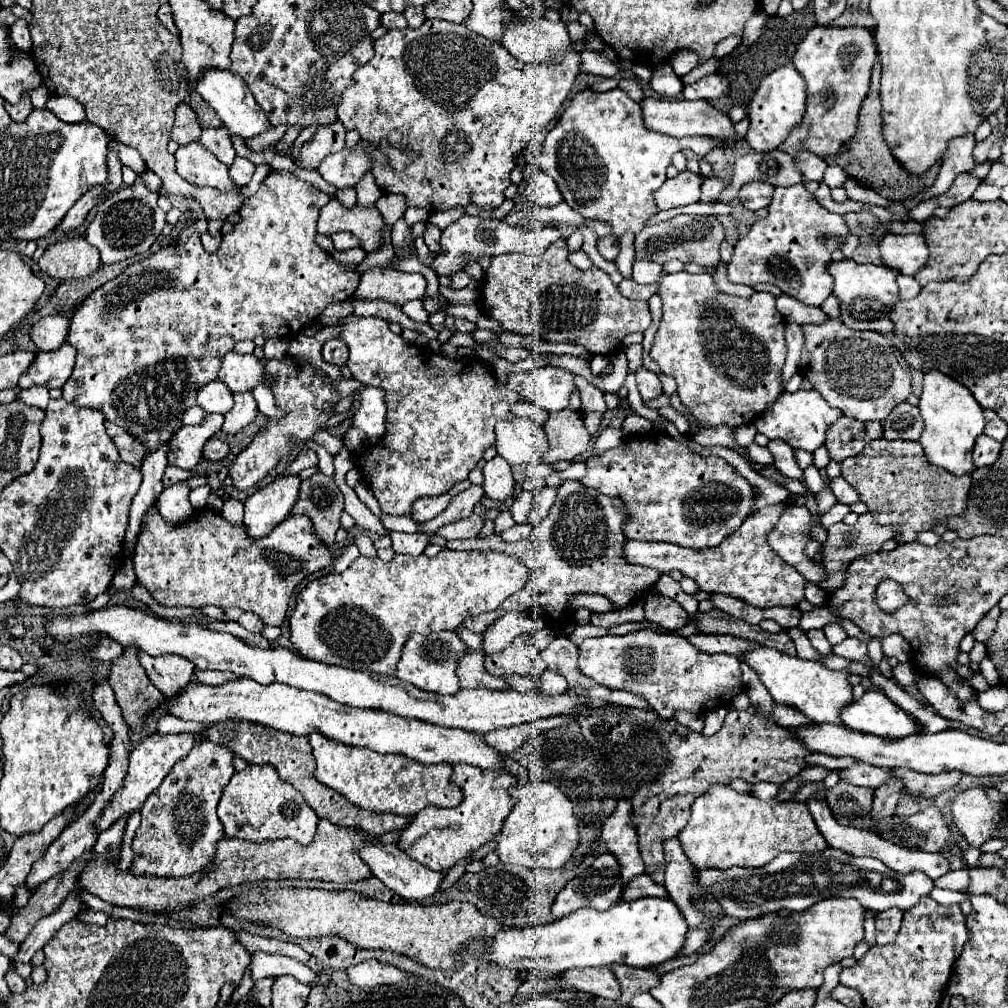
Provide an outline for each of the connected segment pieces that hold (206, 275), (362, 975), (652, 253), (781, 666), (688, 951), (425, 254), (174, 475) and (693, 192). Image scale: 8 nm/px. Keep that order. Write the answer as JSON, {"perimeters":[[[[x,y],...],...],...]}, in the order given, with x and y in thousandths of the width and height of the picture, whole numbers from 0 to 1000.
{"perimeters":[[[[269,169],[265,173],[265,177],[259,181],[259,187],[251,194],[247,194],[243,198],[243,202],[241,202],[241,206],[237,210],[241,218],[237,222],[233,222],[233,228],[229,232],[221,234],[221,242],[219,242],[215,252],[205,252],[201,248],[201,244],[199,244],[197,234],[193,234],[193,236],[188,236],[182,244],[174,244],[174,242],[172,244],[164,244],[158,250],[154,250],[152,254],[126,264],[116,276],[108,278],[106,282],[102,282],[94,290],[90,290],[88,296],[74,308],[74,312],[70,315],[66,337],[68,337],[70,343],[74,343],[76,357],[74,357],[72,373],[63,383],[63,397],[70,399],[74,403],[86,403],[86,405],[100,407],[106,417],[114,419],[116,423],[124,425],[130,433],[134,433],[146,448],[152,448],[152,446],[160,444],[162,440],[166,440],[170,437],[170,433],[182,423],[182,419],[180,419],[182,415],[180,413],[184,411],[184,407],[188,407],[189,403],[195,401],[195,387],[199,383],[203,383],[203,379],[209,379],[209,377],[215,375],[217,363],[221,359],[221,353],[225,349],[229,349],[231,343],[237,337],[251,337],[253,333],[261,333],[261,335],[283,333],[283,335],[289,335],[297,327],[301,327],[307,319],[314,317],[318,313],[318,310],[326,302],[340,300],[340,298],[350,294],[358,272],[354,268],[340,266],[326,250],[316,246],[314,240],[313,240],[314,212],[316,212],[316,206],[322,200],[326,200],[326,192],[314,188],[311,183],[297,179],[295,175],[291,175],[285,169]]],[[[364,952],[354,958],[344,960],[346,974],[352,978],[380,978],[380,976],[398,976],[404,972],[404,966],[396,960],[376,954],[376,952]]],[[[674,212],[662,220],[638,226],[630,234],[630,254],[636,258],[648,258],[652,262],[660,262],[662,258],[676,258],[676,260],[689,260],[695,264],[707,264],[713,260],[713,242],[717,240],[717,222],[709,214],[684,214],[684,212]]],[[[751,643],[739,651],[739,657],[751,667],[755,677],[765,687],[769,698],[791,702],[793,706],[797,706],[803,712],[805,718],[822,716],[822,718],[838,720],[834,716],[834,706],[844,696],[848,696],[842,671],[848,669],[850,665],[854,665],[856,661],[842,659],[842,663],[838,663],[838,665],[822,665],[822,663],[814,661],[813,657],[797,655],[791,651],[781,651],[781,649],[775,649],[773,645],[767,645],[767,643]]],[[[684,923],[682,933],[680,933],[676,944],[672,944],[670,950],[678,950],[678,948],[686,948],[686,946],[689,946],[699,935],[701,935],[701,923]]],[[[420,235],[413,236],[412,245],[414,245],[414,255],[416,259],[421,263],[427,265],[427,262],[431,256],[429,256],[430,252],[427,250],[426,246],[422,242]]],[[[167,461],[162,472],[163,484],[170,482],[170,480],[174,480],[174,478],[187,476],[192,472],[193,470],[190,467],[180,466],[179,464],[176,464],[174,462]]],[[[684,169],[676,171],[668,179],[660,179],[658,185],[648,190],[652,208],[682,204],[682,200],[693,200],[693,194],[695,194],[695,175]]]]}

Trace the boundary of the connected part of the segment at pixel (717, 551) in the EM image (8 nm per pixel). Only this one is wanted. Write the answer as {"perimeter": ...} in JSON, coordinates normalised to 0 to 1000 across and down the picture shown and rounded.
{"perimeter":[[[773,498],[751,506],[709,544],[684,546],[664,538],[622,536],[620,552],[624,554],[626,560],[646,562],[658,569],[674,565],[678,571],[689,575],[691,581],[703,589],[709,587],[723,589],[751,603],[767,603],[767,601],[789,603],[799,593],[799,573],[787,562],[775,556],[761,538],[761,530],[769,524],[769,518],[775,514],[781,502],[783,502],[781,498]]]}

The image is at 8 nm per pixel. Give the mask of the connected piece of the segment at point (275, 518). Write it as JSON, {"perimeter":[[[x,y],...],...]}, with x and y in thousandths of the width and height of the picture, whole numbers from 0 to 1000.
{"perimeter":[[[277,470],[267,480],[253,486],[253,490],[243,496],[243,514],[245,528],[251,534],[267,530],[277,518],[281,518],[293,498],[297,496],[299,474],[297,470]]]}

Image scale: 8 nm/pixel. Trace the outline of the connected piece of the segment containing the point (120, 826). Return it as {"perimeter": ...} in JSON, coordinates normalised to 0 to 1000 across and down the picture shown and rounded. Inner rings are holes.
{"perimeter":[[[124,808],[122,812],[118,812],[108,823],[100,825],[98,835],[96,835],[96,839],[94,839],[94,845],[96,845],[98,849],[106,849],[106,843],[108,843],[108,841],[114,841],[114,843],[120,841],[120,829],[122,829],[126,812],[128,812],[128,808]]]}

